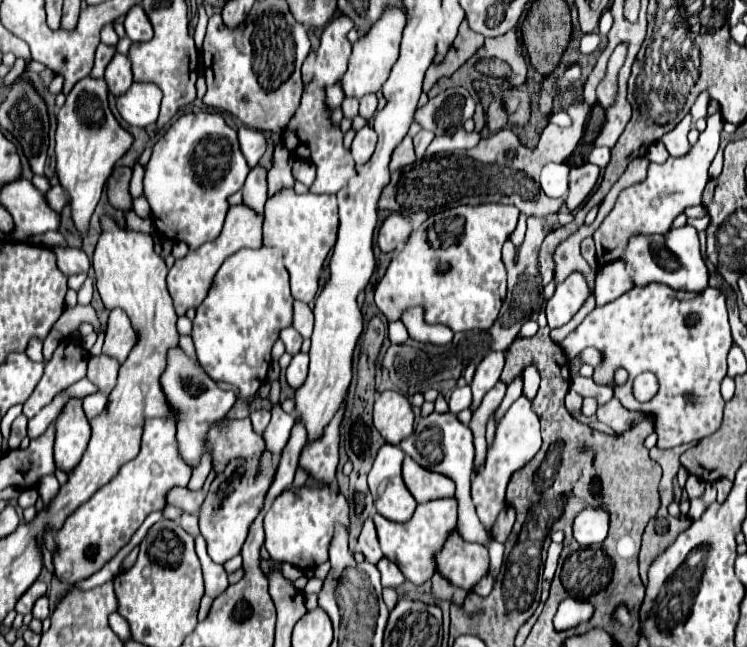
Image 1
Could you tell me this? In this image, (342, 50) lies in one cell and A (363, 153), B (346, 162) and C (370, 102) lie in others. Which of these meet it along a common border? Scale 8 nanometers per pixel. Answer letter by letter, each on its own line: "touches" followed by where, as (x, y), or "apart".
A: apart
B: touches (318, 84)
C: apart

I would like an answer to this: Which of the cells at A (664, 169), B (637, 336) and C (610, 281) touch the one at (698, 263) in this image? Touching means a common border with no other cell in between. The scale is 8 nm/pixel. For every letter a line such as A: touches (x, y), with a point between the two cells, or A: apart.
A: touches (644, 235)
B: touches (655, 282)
C: touches (629, 271)

